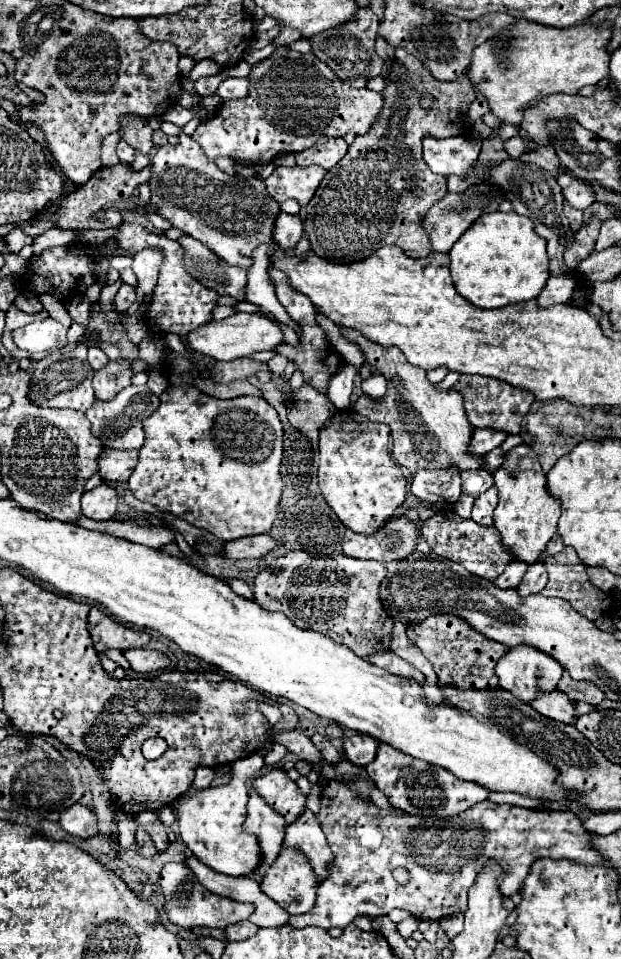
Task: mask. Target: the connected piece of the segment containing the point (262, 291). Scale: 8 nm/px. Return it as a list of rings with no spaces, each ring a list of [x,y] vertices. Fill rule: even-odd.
[[[267,243],[257,245],[257,247],[253,249],[253,253],[251,253],[253,265],[251,265],[251,269],[247,271],[247,273],[249,273],[249,283],[247,283],[247,291],[245,291],[247,301],[253,303],[253,305],[263,307],[263,309],[267,309],[267,311],[271,311],[281,323],[287,323],[289,327],[293,327],[293,329],[297,331],[297,325],[291,321],[291,317],[287,317],[283,305],[279,303],[279,299],[277,299],[277,295],[275,295],[275,287],[273,287],[271,281],[267,279],[267,265],[269,265],[269,263],[267,263],[267,253],[265,253],[265,249],[267,249]]]

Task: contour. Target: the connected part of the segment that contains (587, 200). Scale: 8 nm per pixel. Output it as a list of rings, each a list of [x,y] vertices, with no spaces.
[[[561,173],[557,181],[559,181],[561,189],[563,189],[565,201],[571,207],[583,211],[585,207],[589,207],[595,201],[595,191],[587,183],[583,183],[581,179],[577,179],[577,177],[569,175],[569,173]]]

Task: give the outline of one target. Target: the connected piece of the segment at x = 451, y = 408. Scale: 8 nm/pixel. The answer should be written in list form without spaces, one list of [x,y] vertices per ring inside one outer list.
[[[341,327],[341,333],[365,351],[365,365],[373,367],[373,371],[385,375],[387,379],[387,395],[379,403],[373,403],[363,395],[351,405],[351,409],[371,421],[387,423],[391,427],[391,455],[399,465],[407,467],[413,475],[421,469],[481,469],[483,457],[469,453],[469,443],[475,429],[471,429],[471,423],[463,409],[463,397],[457,391],[437,391],[435,385],[427,381],[427,373],[407,363],[405,355],[397,347],[379,347],[377,343],[363,339],[359,331],[347,331],[345,327]]]

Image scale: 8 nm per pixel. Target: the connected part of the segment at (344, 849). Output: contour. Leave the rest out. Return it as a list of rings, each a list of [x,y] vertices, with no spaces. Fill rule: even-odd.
[[[331,781],[323,787],[323,797],[321,797],[321,811],[317,815],[317,821],[327,837],[327,843],[335,855],[335,867],[331,867],[331,877],[325,879],[323,883],[319,883],[319,889],[317,889],[317,901],[315,901],[315,907],[307,913],[307,915],[295,915],[289,919],[289,925],[299,929],[299,927],[307,927],[307,925],[315,925],[315,927],[323,927],[323,929],[329,929],[329,927],[347,927],[357,915],[365,915],[369,919],[373,917],[379,917],[379,915],[387,915],[391,909],[405,909],[409,911],[413,917],[417,919],[431,919],[431,921],[439,921],[441,917],[447,917],[447,915],[457,915],[457,913],[465,913],[467,911],[467,891],[469,887],[475,883],[477,875],[483,871],[485,863],[487,861],[495,861],[503,871],[505,875],[497,881],[499,885],[499,891],[501,893],[517,893],[519,885],[523,883],[523,879],[527,877],[529,873],[529,867],[535,859],[539,857],[553,857],[553,859],[571,859],[571,861],[581,861],[581,863],[599,863],[603,865],[603,861],[595,855],[595,851],[591,851],[591,835],[583,829],[581,825],[581,819],[571,813],[571,811],[537,811],[537,809],[523,809],[523,807],[513,807],[513,805],[495,805],[491,801],[481,801],[477,803],[475,807],[455,815],[455,817],[447,817],[447,819],[439,819],[439,817],[423,817],[423,815],[407,815],[407,813],[391,813],[391,811],[383,811],[383,809],[377,809],[373,803],[365,803],[357,793],[353,793],[347,785],[343,785],[341,781]],[[391,867],[405,867],[409,871],[409,881],[399,885],[393,875],[391,875]]]

